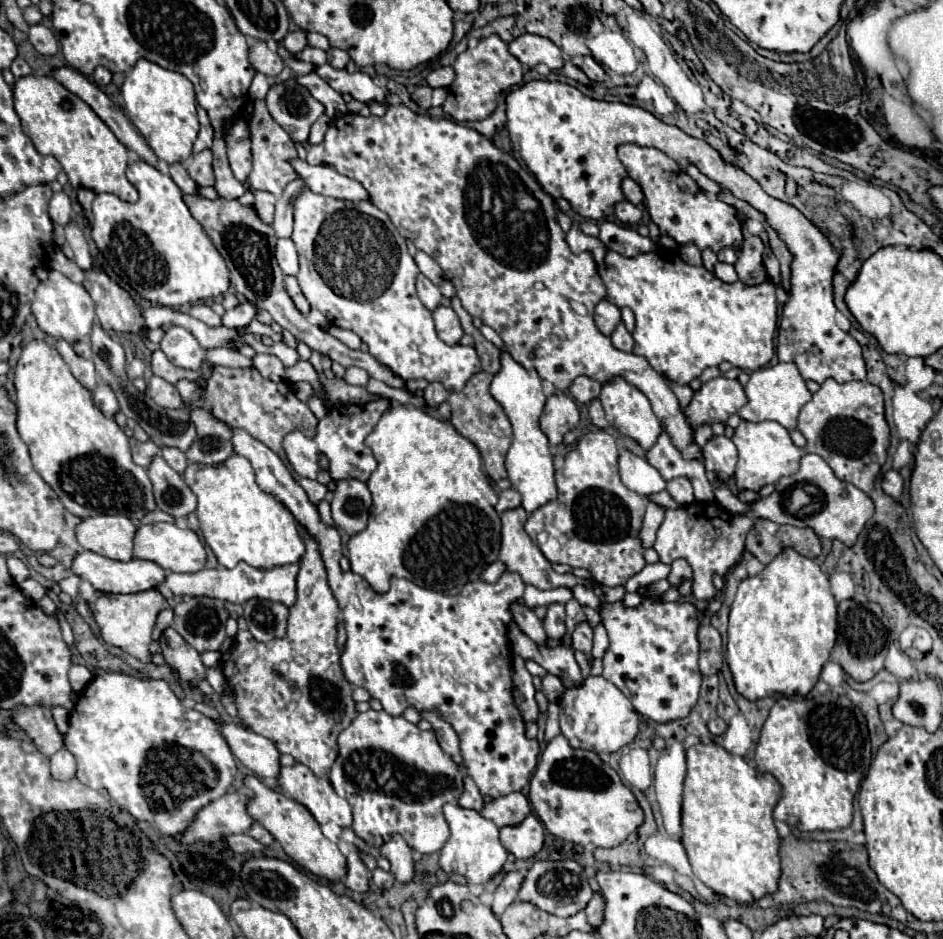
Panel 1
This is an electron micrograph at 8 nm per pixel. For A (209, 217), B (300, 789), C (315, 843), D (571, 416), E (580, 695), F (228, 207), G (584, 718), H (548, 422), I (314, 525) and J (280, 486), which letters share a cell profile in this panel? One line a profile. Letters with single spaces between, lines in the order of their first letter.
A F
B
C
D H
E G
I J

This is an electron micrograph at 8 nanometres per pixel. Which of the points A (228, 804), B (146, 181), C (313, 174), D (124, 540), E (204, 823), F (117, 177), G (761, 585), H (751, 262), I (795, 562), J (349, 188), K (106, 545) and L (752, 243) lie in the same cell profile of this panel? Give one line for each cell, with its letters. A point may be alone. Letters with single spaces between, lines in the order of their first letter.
A E
B
C J
D K
F
G I
H L

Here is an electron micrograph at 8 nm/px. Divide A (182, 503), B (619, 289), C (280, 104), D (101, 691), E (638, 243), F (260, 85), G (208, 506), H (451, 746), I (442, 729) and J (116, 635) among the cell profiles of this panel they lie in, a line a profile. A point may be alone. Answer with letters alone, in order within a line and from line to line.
A
B
C
D
E
F
G
H I
J

